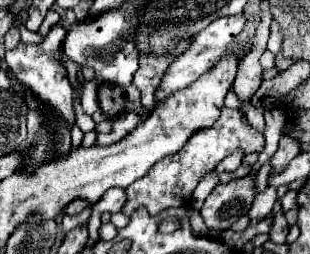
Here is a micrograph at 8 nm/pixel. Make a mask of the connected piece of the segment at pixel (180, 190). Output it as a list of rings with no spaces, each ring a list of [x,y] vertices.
[[[228,107],[222,109],[222,115],[218,117],[218,121],[202,131],[196,131],[188,143],[172,157],[164,157],[162,161],[158,161],[142,179],[134,181],[130,187],[126,187],[128,193],[128,201],[122,209],[124,215],[132,215],[138,207],[146,207],[150,215],[160,213],[162,209],[168,207],[180,207],[180,205],[188,205],[192,199],[192,193],[198,185],[198,181],[216,169],[216,165],[228,157],[232,151],[236,149],[244,149],[246,153],[260,153],[264,147],[264,135],[258,133],[256,129],[248,127],[246,119],[240,115],[240,111],[232,111]]]

